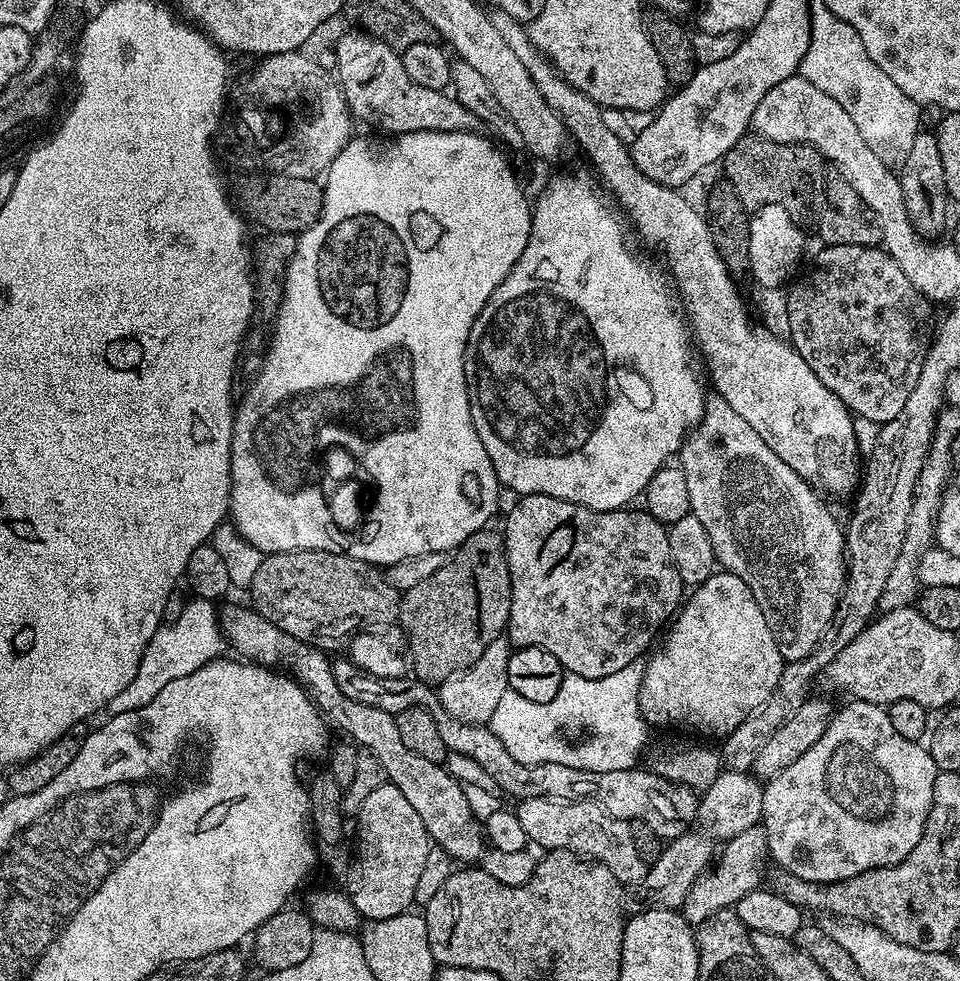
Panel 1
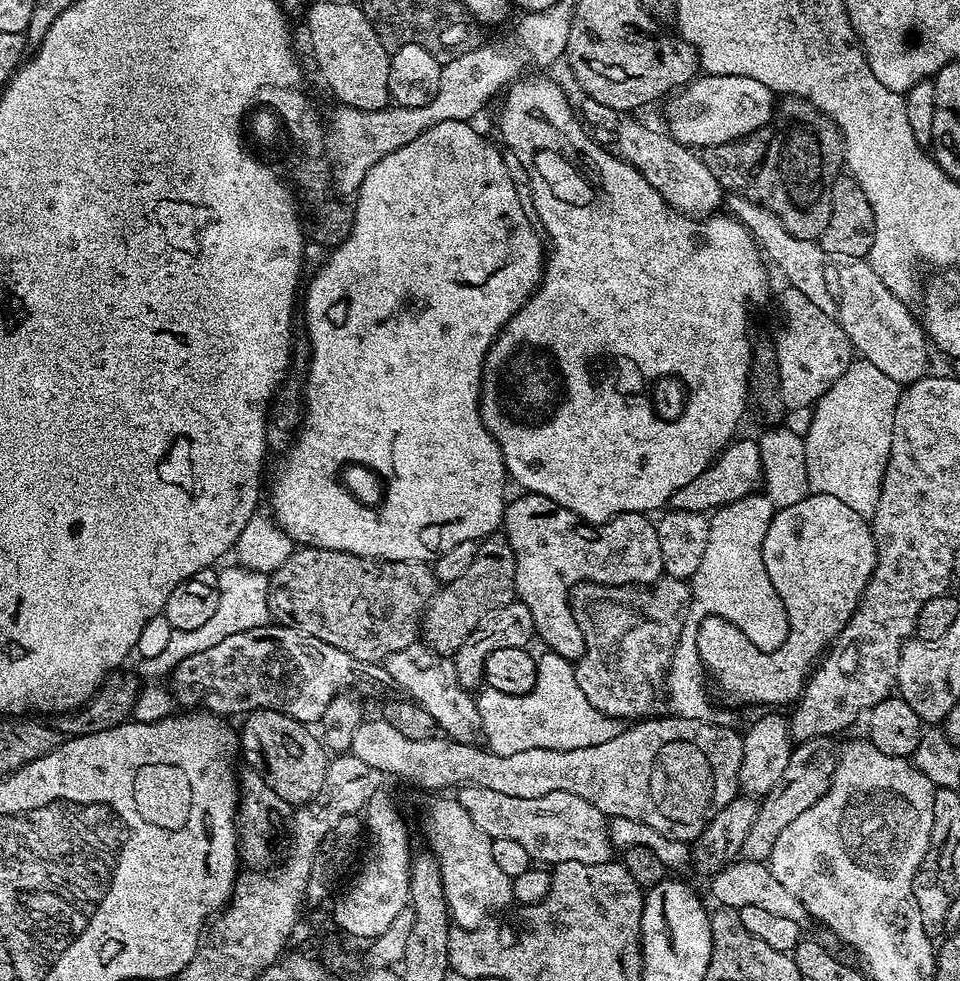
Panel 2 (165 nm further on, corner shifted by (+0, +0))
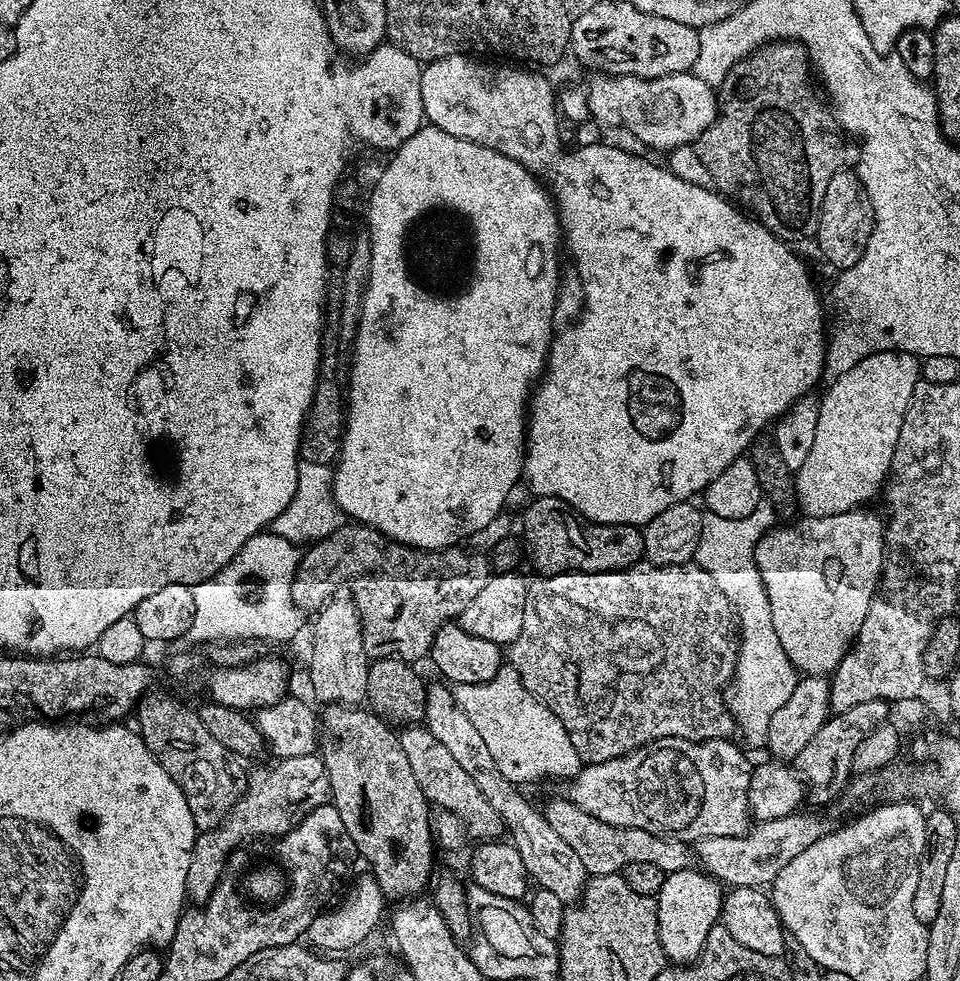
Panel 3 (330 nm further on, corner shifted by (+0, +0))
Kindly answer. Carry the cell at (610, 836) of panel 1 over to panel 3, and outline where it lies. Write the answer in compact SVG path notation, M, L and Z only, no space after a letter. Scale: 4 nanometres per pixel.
M427 726L405 727L399 737L402 750L410 761L410 771L413 772L429 805L454 814L465 833L469 837L477 836L477 841L495 841L501 835L499 832L505 831L503 818L494 810L494 806L490 806L490 802L486 802L482 790L474 786L474 778L470 778L470 774L466 774L466 770L462 770L458 762L454 762L450 750L446 750L446 746L442 746L442 742L434 738Z

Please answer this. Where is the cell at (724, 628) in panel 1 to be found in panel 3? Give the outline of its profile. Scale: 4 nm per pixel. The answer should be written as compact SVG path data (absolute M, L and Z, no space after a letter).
M861 507L846 513L831 514L830 517L804 516L797 524L771 529L770 536L780 540L780 576L784 579L782 639L786 658L790 658L797 673L804 676L827 677L836 671L858 630L862 630L866 610L870 610L870 602L880 585L880 571L884 565L885 521L866 511Z

